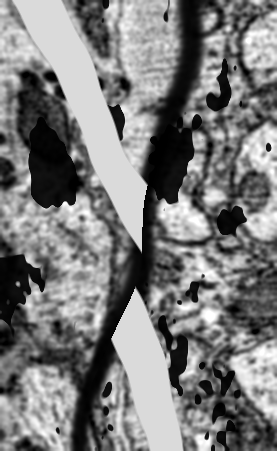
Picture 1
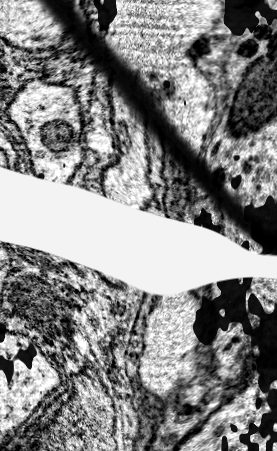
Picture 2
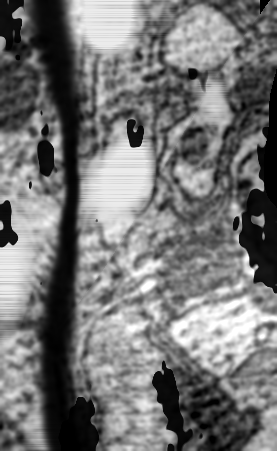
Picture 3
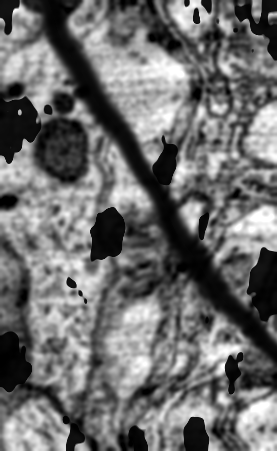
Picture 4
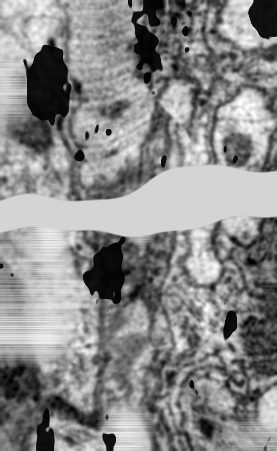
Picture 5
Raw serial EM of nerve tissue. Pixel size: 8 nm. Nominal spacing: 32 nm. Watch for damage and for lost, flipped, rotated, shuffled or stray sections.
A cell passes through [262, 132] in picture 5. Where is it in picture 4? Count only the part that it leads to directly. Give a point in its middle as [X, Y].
[247, 256]

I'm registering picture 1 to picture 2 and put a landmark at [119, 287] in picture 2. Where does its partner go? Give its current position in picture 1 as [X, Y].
[171, 239]

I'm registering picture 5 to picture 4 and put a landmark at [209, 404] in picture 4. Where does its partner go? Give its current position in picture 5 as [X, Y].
[223, 390]

